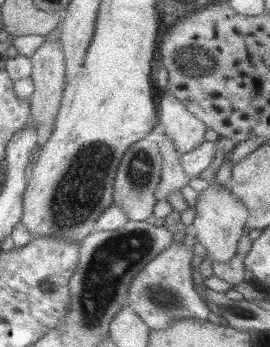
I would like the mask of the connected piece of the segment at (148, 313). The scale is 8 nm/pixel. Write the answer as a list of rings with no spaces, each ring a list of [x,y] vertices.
[[[189,230],[182,242],[172,242],[156,258],[153,258],[130,283],[128,302],[152,330],[166,330],[172,320],[194,318],[194,320],[210,320],[213,316],[210,307],[200,296],[193,283],[191,262],[194,258],[194,233]]]

